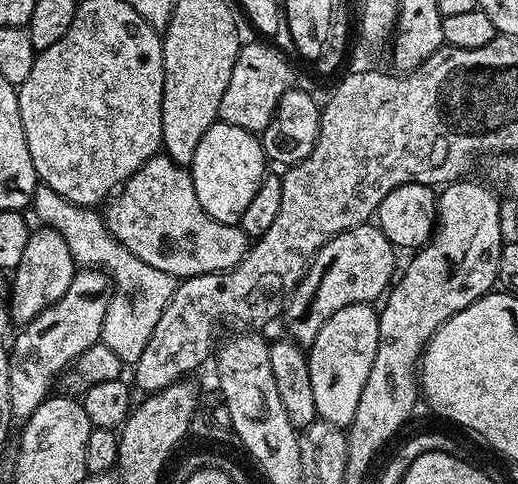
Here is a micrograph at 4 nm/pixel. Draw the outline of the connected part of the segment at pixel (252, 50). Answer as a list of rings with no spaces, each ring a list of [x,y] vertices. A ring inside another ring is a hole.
[[[267,41],[244,42],[233,65],[229,85],[225,85],[225,97],[221,97],[219,119],[229,125],[237,125],[252,133],[261,133],[269,125],[281,97],[292,90],[295,71],[286,54]]]

